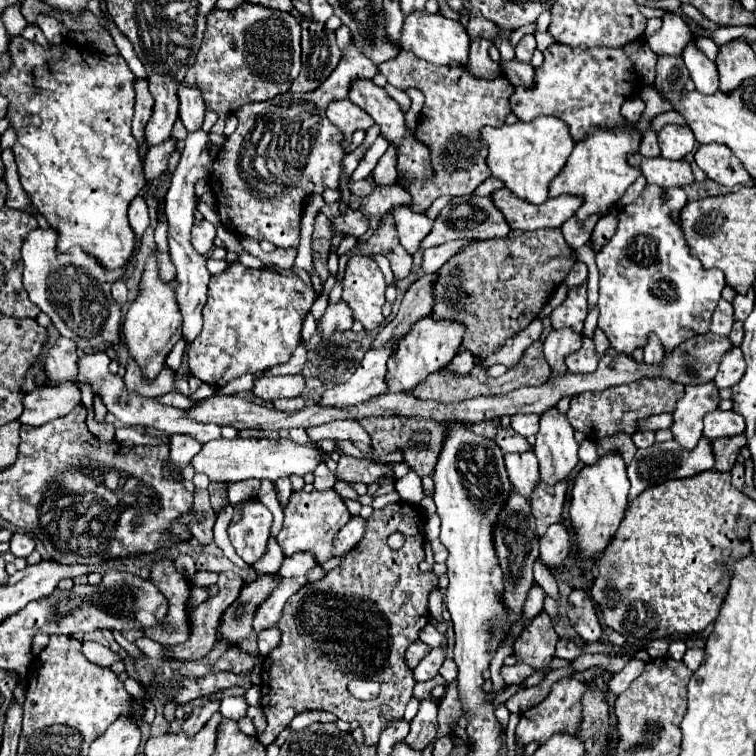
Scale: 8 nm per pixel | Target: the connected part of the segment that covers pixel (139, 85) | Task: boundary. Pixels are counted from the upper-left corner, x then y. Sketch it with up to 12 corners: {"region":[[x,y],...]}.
{"region":[[136,80],[136,112],[132,134],[146,152],[144,128],[152,116],[146,80]]}

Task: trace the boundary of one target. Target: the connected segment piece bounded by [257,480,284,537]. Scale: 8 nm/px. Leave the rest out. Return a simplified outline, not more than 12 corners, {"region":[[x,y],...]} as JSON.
{"region":[[262,480],[257,498],[273,514],[270,536],[277,537],[283,524],[273,482]]}

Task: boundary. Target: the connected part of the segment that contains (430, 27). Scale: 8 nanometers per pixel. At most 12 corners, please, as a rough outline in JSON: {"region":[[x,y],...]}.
{"region":[[406,16],[400,44],[432,64],[466,66],[458,20]]}

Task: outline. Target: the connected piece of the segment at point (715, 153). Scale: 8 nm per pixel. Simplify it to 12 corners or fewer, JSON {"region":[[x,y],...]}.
{"region":[[702,144],[698,168],[722,186],[750,180],[740,160],[722,144]]}

